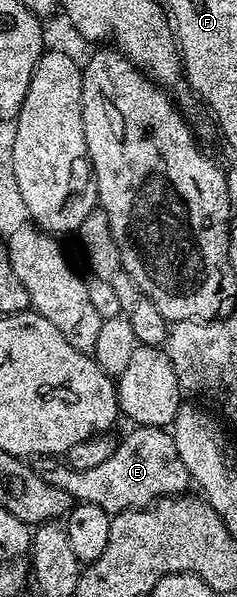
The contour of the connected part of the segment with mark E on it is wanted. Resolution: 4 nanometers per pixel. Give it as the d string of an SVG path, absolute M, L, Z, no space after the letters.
M135 426L130 430L132 432L124 440L116 443L109 459L98 466L89 470L73 470L66 459L40 456L33 464L35 473L49 486L55 486L71 496L72 501L101 506L101 510L112 514L130 508L145 508L165 496L184 493L191 479L177 452L174 435L163 428Z

